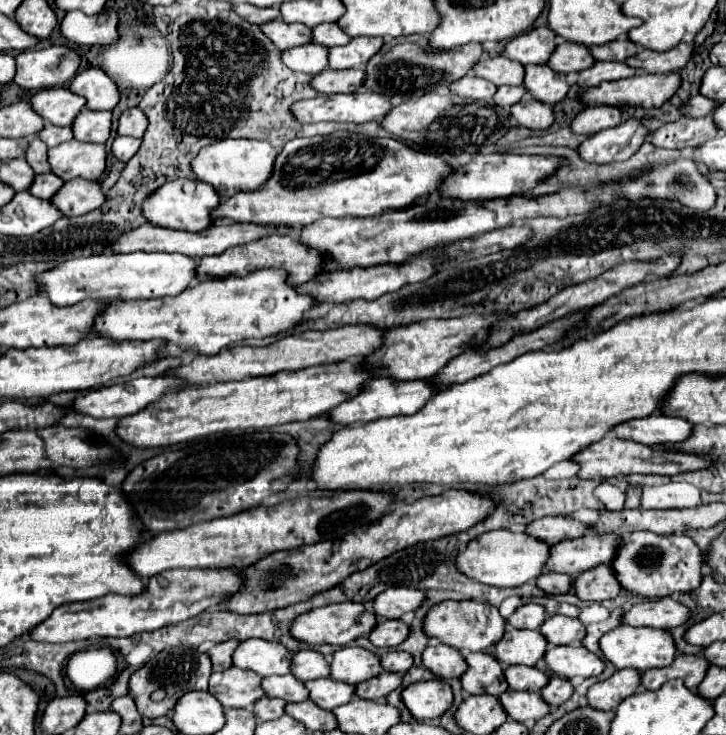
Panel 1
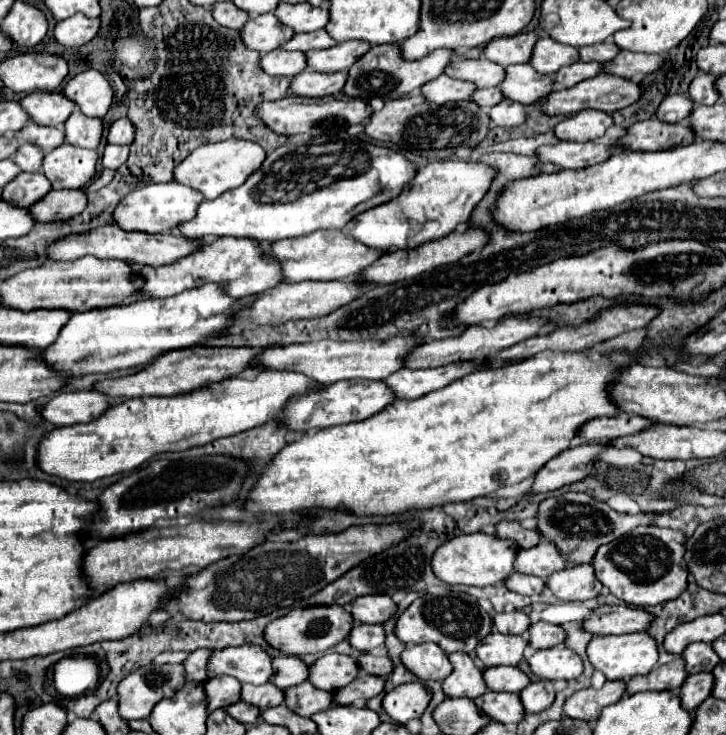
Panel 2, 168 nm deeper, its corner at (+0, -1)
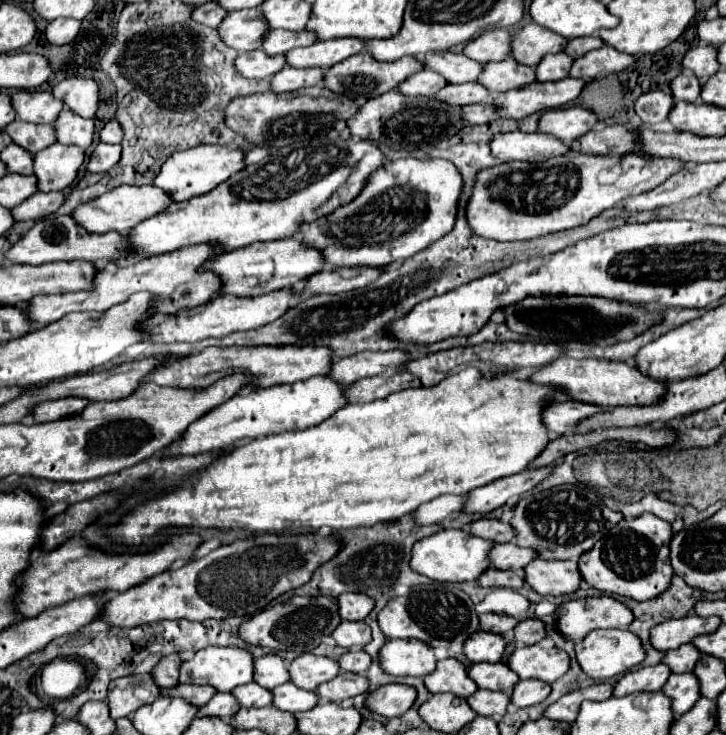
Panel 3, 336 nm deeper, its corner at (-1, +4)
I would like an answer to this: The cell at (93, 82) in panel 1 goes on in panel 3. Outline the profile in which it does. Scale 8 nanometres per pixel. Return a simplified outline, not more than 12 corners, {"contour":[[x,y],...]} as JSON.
{"contour":[[66,78],[54,96],[84,118],[94,118],[100,86],[92,78]]}

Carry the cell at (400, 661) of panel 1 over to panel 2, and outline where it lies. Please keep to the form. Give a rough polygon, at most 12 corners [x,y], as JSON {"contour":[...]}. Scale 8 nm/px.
{"contour":[[359,655],[357,663],[365,673],[387,677],[389,657]]}

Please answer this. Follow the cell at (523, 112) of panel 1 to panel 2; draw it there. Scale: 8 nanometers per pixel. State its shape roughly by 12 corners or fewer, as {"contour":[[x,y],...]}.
{"contour":[[503,99],[489,109],[491,123],[515,127],[527,119],[523,105]]}

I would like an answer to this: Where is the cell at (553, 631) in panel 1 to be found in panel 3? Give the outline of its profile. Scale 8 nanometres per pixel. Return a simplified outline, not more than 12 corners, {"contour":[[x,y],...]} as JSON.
{"contour":[[522,620],[514,636],[524,644],[538,644],[546,636],[542,620]]}

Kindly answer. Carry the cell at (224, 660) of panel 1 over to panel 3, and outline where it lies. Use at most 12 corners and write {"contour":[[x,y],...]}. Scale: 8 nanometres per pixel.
{"contour":[[164,656],[152,670],[158,686],[172,688],[178,684],[182,658]]}

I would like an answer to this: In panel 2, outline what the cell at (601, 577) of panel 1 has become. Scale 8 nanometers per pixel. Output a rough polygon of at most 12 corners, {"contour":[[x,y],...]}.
{"contour":[[573,565],[545,579],[561,601],[601,593],[591,565]]}

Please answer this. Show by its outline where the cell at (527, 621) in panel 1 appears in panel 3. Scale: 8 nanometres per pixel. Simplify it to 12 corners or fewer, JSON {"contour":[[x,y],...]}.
{"contour":[[480,614],[480,628],[508,634],[518,620],[506,614]]}

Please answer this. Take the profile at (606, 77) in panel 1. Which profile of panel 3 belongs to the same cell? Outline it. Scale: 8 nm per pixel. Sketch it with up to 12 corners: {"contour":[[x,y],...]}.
{"contour":[[548,54],[536,66],[538,80],[556,82],[568,76],[574,58]]}

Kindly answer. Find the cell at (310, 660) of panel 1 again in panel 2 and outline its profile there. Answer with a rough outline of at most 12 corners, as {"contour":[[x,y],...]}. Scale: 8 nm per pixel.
{"contour":[[291,655],[273,659],[273,683],[289,689],[309,677],[309,665]]}

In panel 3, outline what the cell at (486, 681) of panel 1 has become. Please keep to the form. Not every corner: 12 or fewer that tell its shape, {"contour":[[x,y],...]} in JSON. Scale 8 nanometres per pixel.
{"contour":[[456,658],[440,660],[424,678],[432,694],[468,698],[478,690]]}

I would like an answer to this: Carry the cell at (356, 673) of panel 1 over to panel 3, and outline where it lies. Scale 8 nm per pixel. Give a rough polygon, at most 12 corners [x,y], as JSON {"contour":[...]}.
{"contour":[[300,654],[290,662],[290,680],[304,690],[340,674],[326,656]]}

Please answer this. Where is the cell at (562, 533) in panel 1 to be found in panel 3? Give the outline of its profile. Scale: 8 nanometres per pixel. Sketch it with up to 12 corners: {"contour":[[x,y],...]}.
{"contour":[[488,518],[472,522],[470,532],[492,542],[512,542],[510,524]]}

